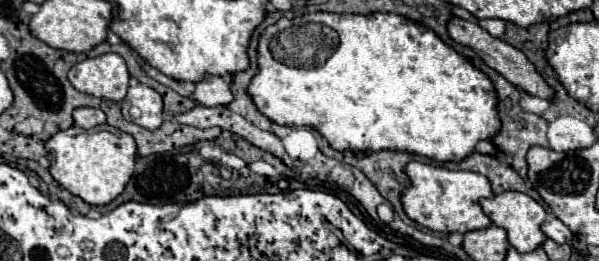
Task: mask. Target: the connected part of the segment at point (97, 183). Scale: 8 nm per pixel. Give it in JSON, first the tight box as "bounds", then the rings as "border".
{"bounds":[46,124,136,206],"border":[[[102,124],[94,126],[90,130],[72,126],[68,130],[62,130],[54,134],[46,142],[46,152],[50,160],[50,174],[54,180],[72,192],[74,196],[80,196],[84,202],[92,206],[104,206],[110,204],[116,196],[120,196],[134,176],[134,164],[136,164],[136,140],[116,130],[114,126]]]}

